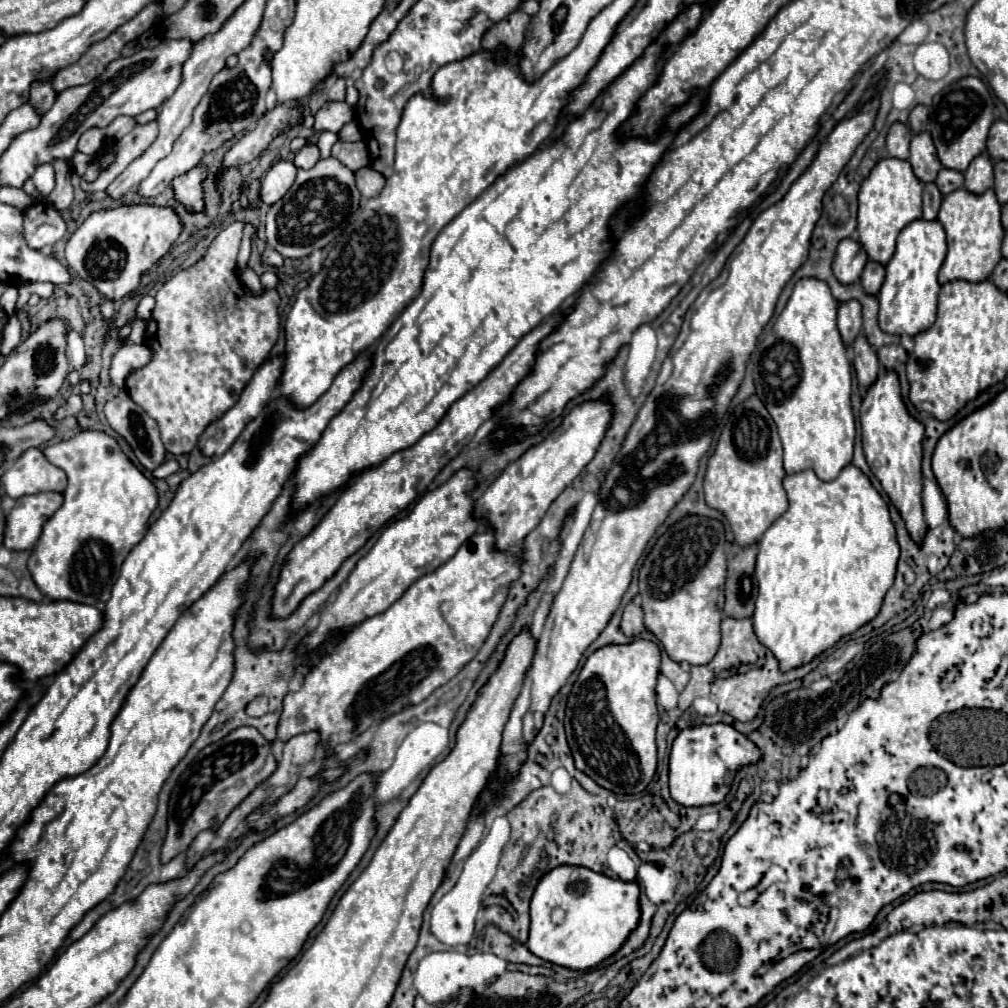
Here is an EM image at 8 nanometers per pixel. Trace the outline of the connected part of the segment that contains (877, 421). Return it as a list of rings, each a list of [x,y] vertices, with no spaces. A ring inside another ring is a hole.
[[[887,370],[879,374],[879,378],[867,388],[859,412],[861,430],[863,430],[863,452],[871,472],[879,478],[883,490],[891,498],[891,502],[901,512],[901,518],[907,524],[907,530],[913,540],[921,540],[927,532],[927,524],[921,508],[921,460],[923,460],[923,434],[925,426],[915,420],[903,398],[899,388],[899,378],[895,370]]]

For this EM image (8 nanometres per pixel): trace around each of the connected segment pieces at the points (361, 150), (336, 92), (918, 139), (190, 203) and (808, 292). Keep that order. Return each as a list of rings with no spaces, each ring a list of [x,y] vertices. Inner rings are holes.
[[[338,141],[331,149],[331,156],[354,172],[367,166],[370,160],[369,149],[364,141],[354,143]]]
[[[333,78],[323,84],[317,92],[311,94],[309,98],[309,110],[315,116],[327,102],[341,102],[345,100],[345,80],[343,78]]]
[[[917,132],[913,136],[909,162],[913,166],[915,176],[921,182],[933,182],[937,178],[937,172],[941,170],[941,162],[937,158],[937,150],[929,132]]]
[[[193,168],[181,176],[177,176],[171,186],[175,188],[175,198],[185,204],[187,208],[201,210],[203,200],[201,200],[201,180],[205,178],[203,168]]]
[[[807,276],[795,284],[785,310],[759,340],[751,364],[757,396],[761,396],[773,416],[783,442],[785,472],[793,474],[811,468],[817,478],[833,480],[853,458],[855,417],[851,405],[852,365],[847,358],[847,346],[837,330],[837,300],[823,280]]]

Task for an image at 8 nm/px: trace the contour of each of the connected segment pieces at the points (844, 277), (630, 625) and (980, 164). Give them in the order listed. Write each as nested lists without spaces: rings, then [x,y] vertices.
[[[845,238],[839,242],[833,260],[833,274],[841,284],[857,282],[865,264],[867,264],[867,252],[857,240]]]
[[[629,602],[623,608],[623,618],[621,618],[621,630],[625,636],[637,636],[645,630],[643,626],[643,608],[637,602]]]
[[[979,154],[965,170],[965,188],[981,194],[993,186],[993,160],[989,154]]]

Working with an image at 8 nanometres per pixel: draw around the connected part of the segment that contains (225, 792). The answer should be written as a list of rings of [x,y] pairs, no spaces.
[[[237,728],[225,740],[209,744],[179,776],[171,798],[167,816],[167,834],[161,848],[161,864],[167,864],[177,854],[187,852],[193,840],[203,830],[217,832],[225,818],[275,770],[271,744],[255,728]]]

